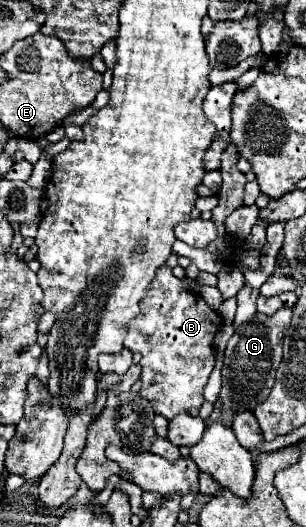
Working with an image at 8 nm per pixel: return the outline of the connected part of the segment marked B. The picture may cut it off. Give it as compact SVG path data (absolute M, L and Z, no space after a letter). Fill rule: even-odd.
M164 263L148 287L148 295L140 301L140 315L126 325L124 345L142 355L142 389L140 393L152 403L154 411L172 419L180 411L198 415L204 403L204 387L214 369L214 335L223 320L208 307L200 295L186 289ZM168 287L170 303L152 303L152 289Z

